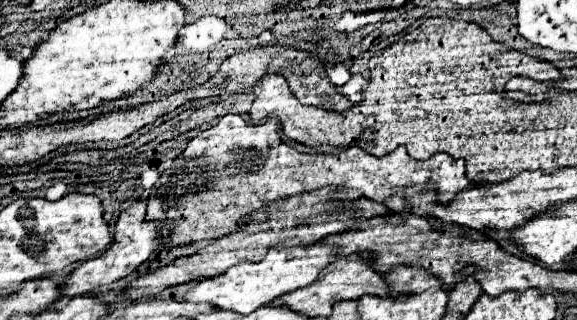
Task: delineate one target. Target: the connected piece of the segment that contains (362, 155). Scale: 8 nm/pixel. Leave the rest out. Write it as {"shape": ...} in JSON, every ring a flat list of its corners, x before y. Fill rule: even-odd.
{"shape":[[237,114,223,116,217,124,205,128,189,140,187,148,173,160,155,186,149,190,147,220,155,224,175,222,165,238,169,248,201,240,215,240,233,232,239,218,267,206,275,200,333,186,333,200,357,200,361,196,385,202,393,188,403,186,437,186,441,200,453,200,457,192,471,182,465,178,465,162,449,154,435,154,429,160,415,160,399,146,387,156,375,158,365,150,351,146,339,154,301,154,281,142,277,120,247,124]]}

